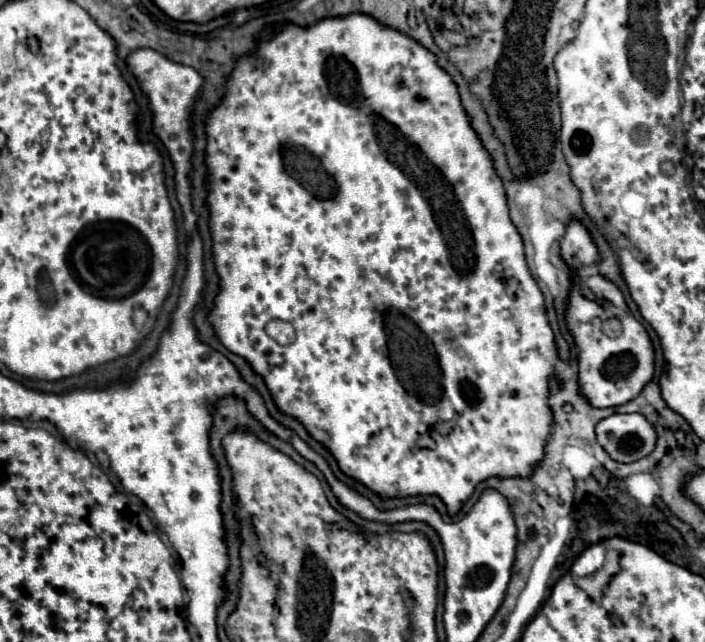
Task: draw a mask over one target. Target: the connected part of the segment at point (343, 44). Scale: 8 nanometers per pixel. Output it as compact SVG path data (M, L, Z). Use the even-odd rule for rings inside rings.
M350 14L346 18L324 18L310 28L284 24L280 28L280 32L274 34L272 40L260 42L256 56L246 56L246 58L238 60L232 76L228 78L226 96L222 98L220 106L214 108L214 112L210 114L210 118L206 122L206 134L208 134L206 164L210 170L210 186L208 186L208 206L210 206L210 222L212 222L210 230L212 230L214 264L216 264L218 276L220 276L220 288L222 288L220 294L216 296L216 306L210 314L210 322L220 338L220 342L230 352L244 356L252 364L252 368L264 376L266 386L268 386L270 394L274 396L274 402L278 404L278 408L284 414L296 416L306 426L306 430L312 434L312 438L316 438L324 446L328 446L328 450L334 454L334 458L338 460L338 466L344 474L366 484L372 492L376 492L380 496L416 496L416 494L434 494L436 492L444 500L448 512L456 514L460 510L460 506L468 500L468 496L474 492L474 488L480 480L486 480L488 476L524 476L524 472L528 472L528 464L536 464L536 460L540 460L540 456L544 456L544 440L548 438L548 432L552 428L552 416L548 416L548 404L544 404L544 396L548 396L548 372L552 372L552 356L556 356L554 334L548 326L548 320L546 320L546 314L542 308L544 296L526 266L522 238L508 216L508 204L506 204L506 192L504 192L502 180L494 172L490 154L484 150L476 132L472 132L472 126L468 124L468 116L464 116L464 108L460 104L456 84L436 64L436 56L432 52L428 52L422 44L418 44L416 40L408 38L406 34L402 34L394 28L382 26L366 14ZM274 318L286 320L294 326L296 340L292 344L280 346L266 334L266 324Z

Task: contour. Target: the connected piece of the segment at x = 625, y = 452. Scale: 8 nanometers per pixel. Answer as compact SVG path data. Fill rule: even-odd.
M612 414L596 424L596 440L616 462L634 462L652 452L656 432L640 414Z

